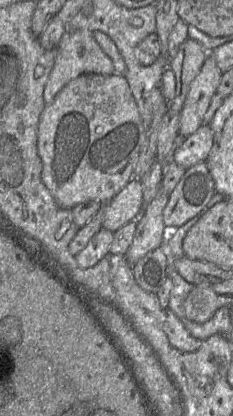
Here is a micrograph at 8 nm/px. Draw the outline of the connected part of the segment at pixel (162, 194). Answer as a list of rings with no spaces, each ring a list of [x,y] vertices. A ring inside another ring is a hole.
[[[161,183],[161,187],[159,188],[154,199],[142,210],[142,212],[140,213],[139,217],[136,220],[136,230],[134,233],[133,241],[131,243],[129,249],[127,250],[127,252],[124,255],[127,262],[131,266],[134,265],[141,258],[143,258],[150,251],[152,251],[160,246],[165,246],[165,241],[166,241],[167,235],[169,233],[169,230],[167,229],[167,227],[165,226],[164,221],[163,221],[163,210],[164,210],[164,207],[166,206],[167,201],[168,201],[168,194],[162,189],[162,183]]]

